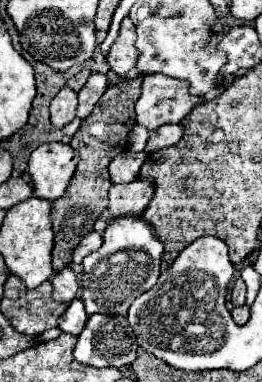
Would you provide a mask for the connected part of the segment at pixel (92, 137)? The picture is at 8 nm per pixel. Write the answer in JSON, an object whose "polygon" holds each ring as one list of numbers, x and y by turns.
{"polygon":[[139,75,137,79,123,81,119,85,109,85,109,89,103,93,99,103,91,111,91,115,81,123,79,131,71,139,71,147,79,153,81,161,65,195,53,201,51,217,55,231,55,247,53,247,55,271,61,271,71,263,73,249,93,229,93,223,107,209,107,191,113,185,107,167,127,147,127,135,135,125,135,101,141,95,141,81,143,77]]}

